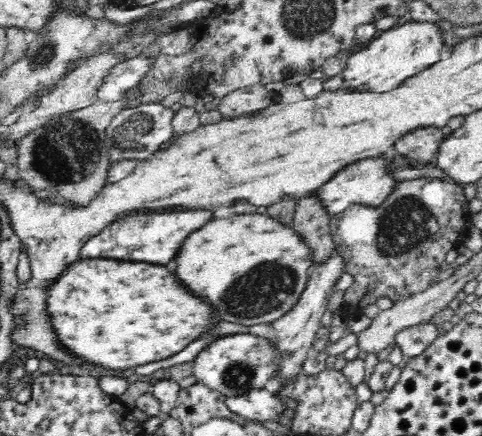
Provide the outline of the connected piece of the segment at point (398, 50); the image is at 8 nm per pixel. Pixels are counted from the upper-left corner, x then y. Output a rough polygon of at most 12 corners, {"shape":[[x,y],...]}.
{"shape":[[411,20],[352,53],[345,87],[388,92],[441,61],[435,22]]}

